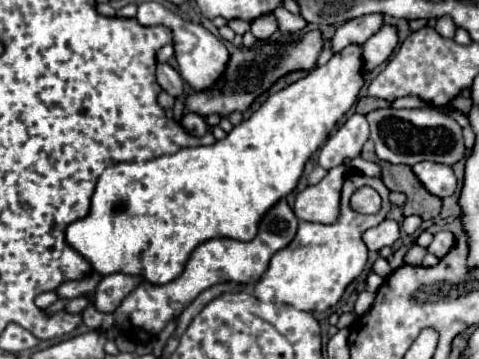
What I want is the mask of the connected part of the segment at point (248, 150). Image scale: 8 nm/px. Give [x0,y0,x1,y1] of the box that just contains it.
[65,45,363,285]

